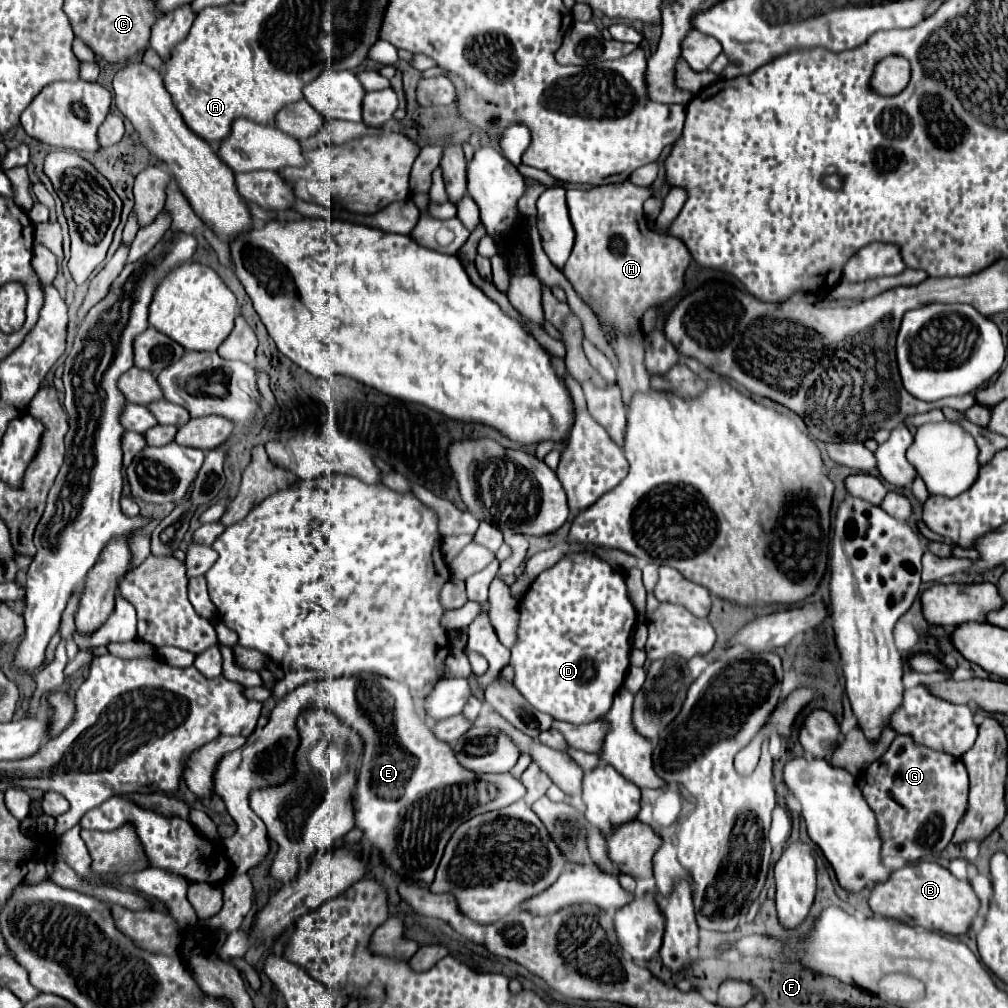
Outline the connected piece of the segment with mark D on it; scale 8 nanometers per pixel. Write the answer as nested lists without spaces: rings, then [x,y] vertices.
[[[567,553],[557,565],[553,565],[551,569],[543,571],[529,587],[527,595],[523,597],[523,601],[519,603],[519,613],[521,613],[521,621],[519,621],[519,639],[517,645],[511,649],[511,665],[515,669],[515,687],[521,691],[521,695],[539,711],[549,713],[553,719],[565,721],[565,723],[573,723],[573,725],[583,725],[583,723],[593,723],[601,717],[607,715],[611,703],[613,703],[613,695],[619,691],[619,687],[625,681],[627,669],[629,669],[629,653],[631,653],[631,633],[633,627],[637,623],[637,611],[629,599],[627,593],[627,585],[625,579],[619,571],[615,571],[609,563],[601,561],[599,557],[595,557],[593,553]]]

